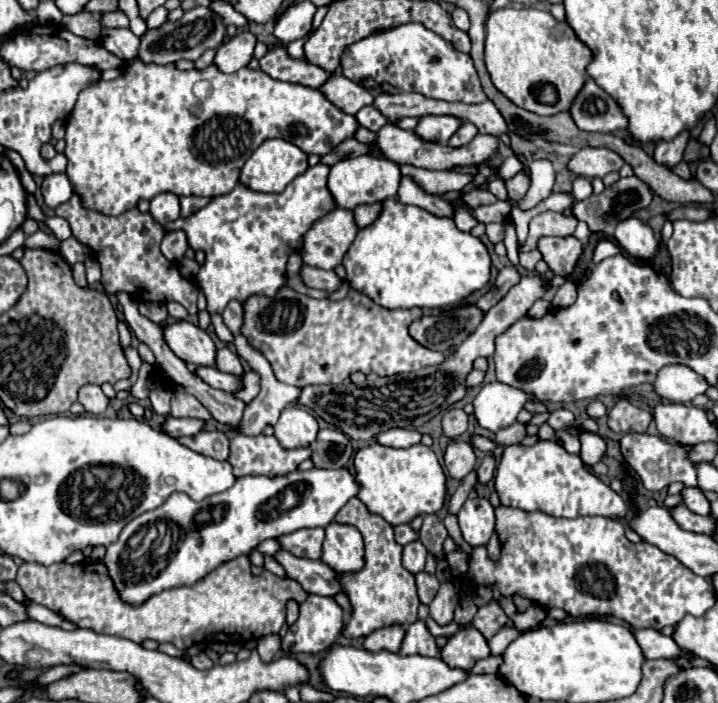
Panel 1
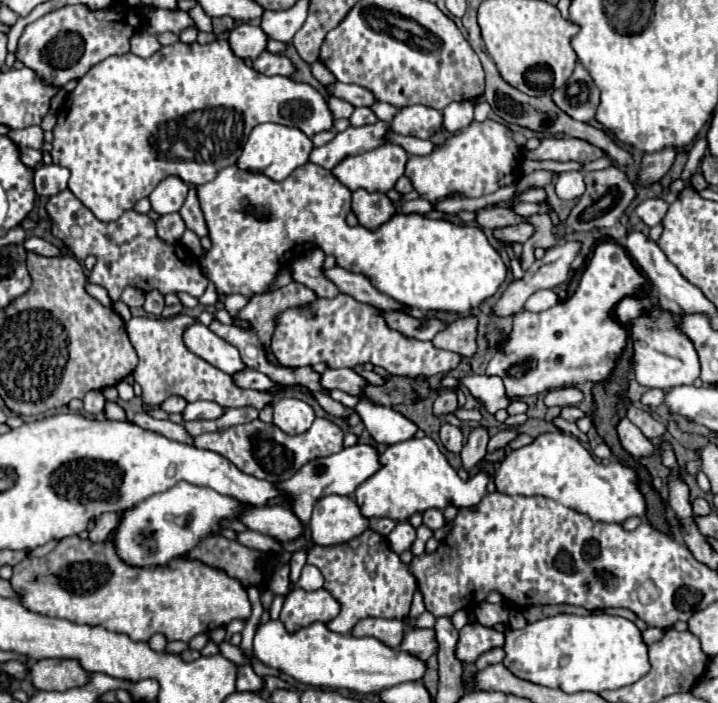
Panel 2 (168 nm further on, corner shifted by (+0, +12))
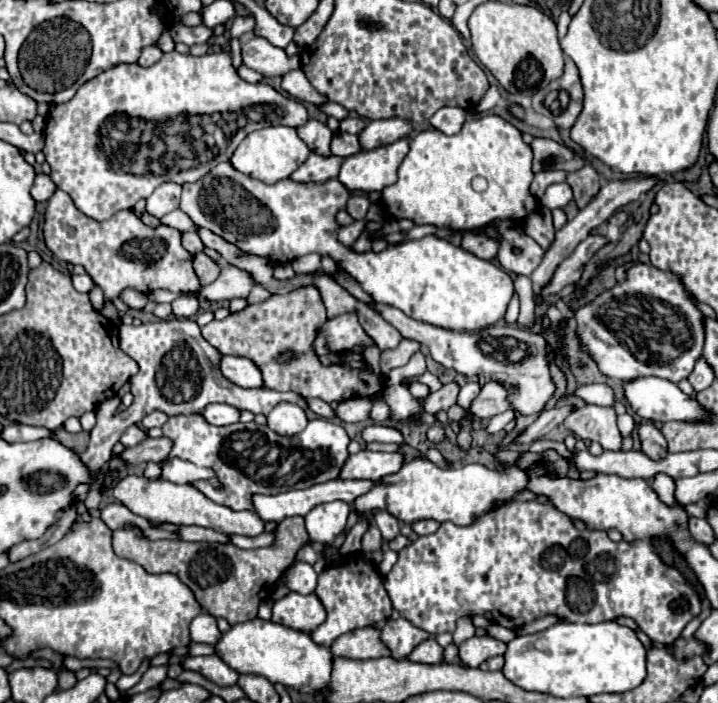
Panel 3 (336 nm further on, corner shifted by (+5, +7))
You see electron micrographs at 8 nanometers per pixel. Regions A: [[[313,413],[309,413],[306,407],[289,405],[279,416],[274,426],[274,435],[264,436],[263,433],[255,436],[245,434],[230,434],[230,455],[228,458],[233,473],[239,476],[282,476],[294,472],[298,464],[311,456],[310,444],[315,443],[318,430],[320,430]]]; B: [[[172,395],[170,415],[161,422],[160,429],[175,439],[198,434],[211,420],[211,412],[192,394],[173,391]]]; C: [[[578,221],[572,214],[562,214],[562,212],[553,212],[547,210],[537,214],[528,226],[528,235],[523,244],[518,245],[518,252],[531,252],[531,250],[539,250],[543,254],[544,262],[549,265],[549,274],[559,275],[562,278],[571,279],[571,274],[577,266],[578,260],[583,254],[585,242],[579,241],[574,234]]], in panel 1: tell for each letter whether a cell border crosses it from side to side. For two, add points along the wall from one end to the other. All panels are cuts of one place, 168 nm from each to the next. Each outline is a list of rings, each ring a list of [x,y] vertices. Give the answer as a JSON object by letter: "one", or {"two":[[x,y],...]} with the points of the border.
{"A":{"two":[[274,434],[274,437],[286,448],[307,447]]},"B":{"two":[[170,415],[191,417],[205,422]]},"C":{"two":[[571,235],[544,236],[537,243],[538,249]]}}

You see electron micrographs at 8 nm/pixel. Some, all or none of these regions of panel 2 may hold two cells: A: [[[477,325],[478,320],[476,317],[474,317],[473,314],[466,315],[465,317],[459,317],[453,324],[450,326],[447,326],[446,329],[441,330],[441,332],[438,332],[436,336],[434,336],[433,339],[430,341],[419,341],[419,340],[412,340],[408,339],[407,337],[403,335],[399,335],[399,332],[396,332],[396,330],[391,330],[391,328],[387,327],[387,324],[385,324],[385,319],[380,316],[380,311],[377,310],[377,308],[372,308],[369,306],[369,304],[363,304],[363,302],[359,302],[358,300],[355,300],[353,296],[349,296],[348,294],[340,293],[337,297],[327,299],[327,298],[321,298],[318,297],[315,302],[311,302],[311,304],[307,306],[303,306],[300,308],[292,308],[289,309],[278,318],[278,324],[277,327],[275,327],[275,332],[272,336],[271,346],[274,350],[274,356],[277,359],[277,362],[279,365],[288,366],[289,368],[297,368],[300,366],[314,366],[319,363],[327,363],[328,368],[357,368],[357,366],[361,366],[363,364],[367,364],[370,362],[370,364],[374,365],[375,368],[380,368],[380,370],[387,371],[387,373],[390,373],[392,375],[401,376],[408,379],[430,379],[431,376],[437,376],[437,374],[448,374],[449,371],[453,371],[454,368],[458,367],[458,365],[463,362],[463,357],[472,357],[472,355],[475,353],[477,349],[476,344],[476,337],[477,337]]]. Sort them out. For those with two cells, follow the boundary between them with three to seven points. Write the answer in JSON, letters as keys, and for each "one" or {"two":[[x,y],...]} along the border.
{"A":{"two":[[429,341],[436,347],[449,349],[462,355]]}}

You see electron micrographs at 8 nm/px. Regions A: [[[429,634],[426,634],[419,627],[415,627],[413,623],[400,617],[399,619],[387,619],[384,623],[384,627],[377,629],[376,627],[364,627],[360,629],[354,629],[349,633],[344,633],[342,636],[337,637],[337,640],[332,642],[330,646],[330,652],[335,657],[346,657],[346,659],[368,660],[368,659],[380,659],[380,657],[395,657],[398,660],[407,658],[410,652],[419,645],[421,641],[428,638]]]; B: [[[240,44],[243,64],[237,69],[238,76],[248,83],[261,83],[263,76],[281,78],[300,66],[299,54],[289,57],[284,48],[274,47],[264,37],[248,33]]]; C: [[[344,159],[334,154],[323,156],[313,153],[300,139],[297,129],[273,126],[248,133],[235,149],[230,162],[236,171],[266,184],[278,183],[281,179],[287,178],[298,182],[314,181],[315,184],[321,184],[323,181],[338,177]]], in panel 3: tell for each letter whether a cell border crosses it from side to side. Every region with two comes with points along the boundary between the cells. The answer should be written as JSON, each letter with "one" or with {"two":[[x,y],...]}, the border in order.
{"A":{"two":[[381,629],[380,638],[389,648],[391,655]]},"B":{"two":[[243,64],[253,68],[262,76]]},"C":{"two":[[310,151],[300,164],[289,177]]}}

